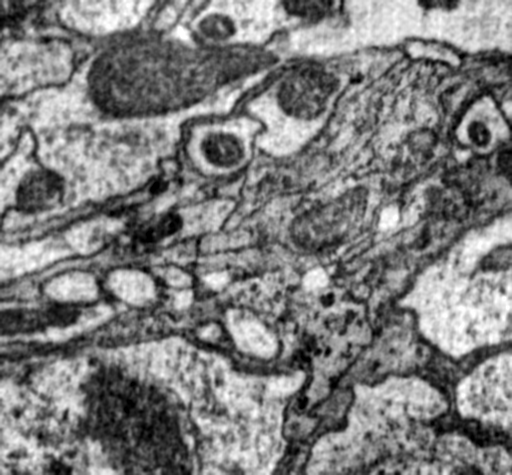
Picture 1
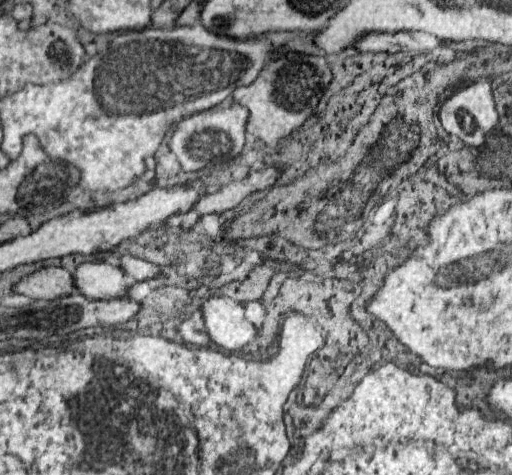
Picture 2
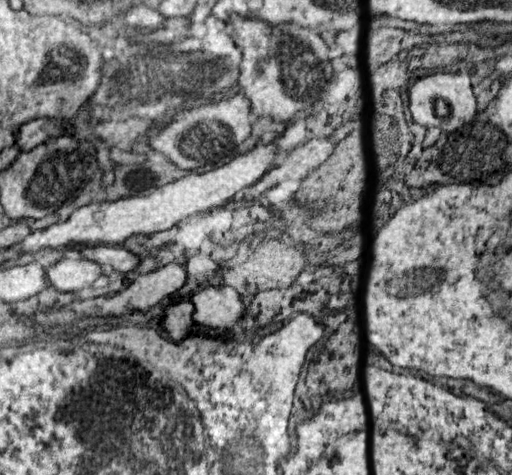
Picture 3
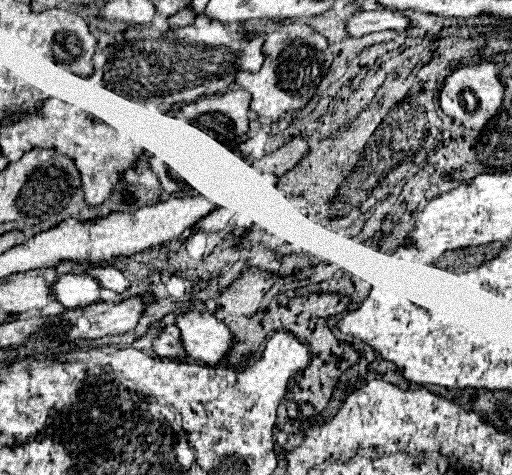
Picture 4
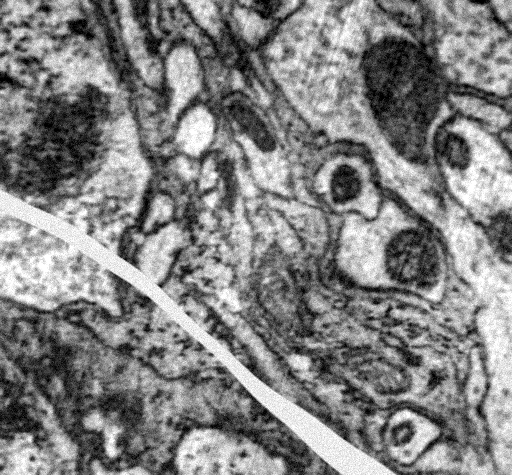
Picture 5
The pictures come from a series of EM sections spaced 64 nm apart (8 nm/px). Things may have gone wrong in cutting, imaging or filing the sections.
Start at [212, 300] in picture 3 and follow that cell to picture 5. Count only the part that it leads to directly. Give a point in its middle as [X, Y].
[153, 262]

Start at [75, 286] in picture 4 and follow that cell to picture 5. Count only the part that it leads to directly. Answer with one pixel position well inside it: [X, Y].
[194, 135]

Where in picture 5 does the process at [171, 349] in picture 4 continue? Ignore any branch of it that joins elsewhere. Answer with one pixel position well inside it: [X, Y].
[160, 210]

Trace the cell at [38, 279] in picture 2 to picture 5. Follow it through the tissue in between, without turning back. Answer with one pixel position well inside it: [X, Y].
[183, 80]

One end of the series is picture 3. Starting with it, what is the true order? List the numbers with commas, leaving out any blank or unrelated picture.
3, 4, 2, 1, 5

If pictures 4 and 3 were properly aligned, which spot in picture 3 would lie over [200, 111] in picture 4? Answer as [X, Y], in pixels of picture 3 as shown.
[202, 123]

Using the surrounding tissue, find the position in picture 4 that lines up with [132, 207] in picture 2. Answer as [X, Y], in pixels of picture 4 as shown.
[122, 225]

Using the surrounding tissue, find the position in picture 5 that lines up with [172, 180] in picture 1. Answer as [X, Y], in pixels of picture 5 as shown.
[307, 133]

